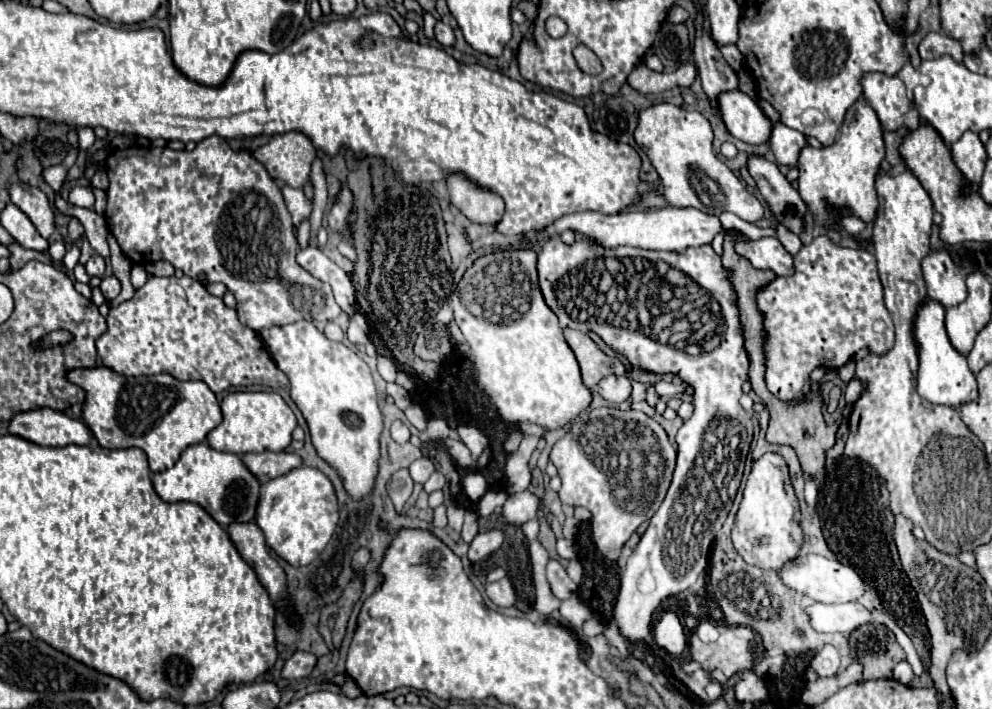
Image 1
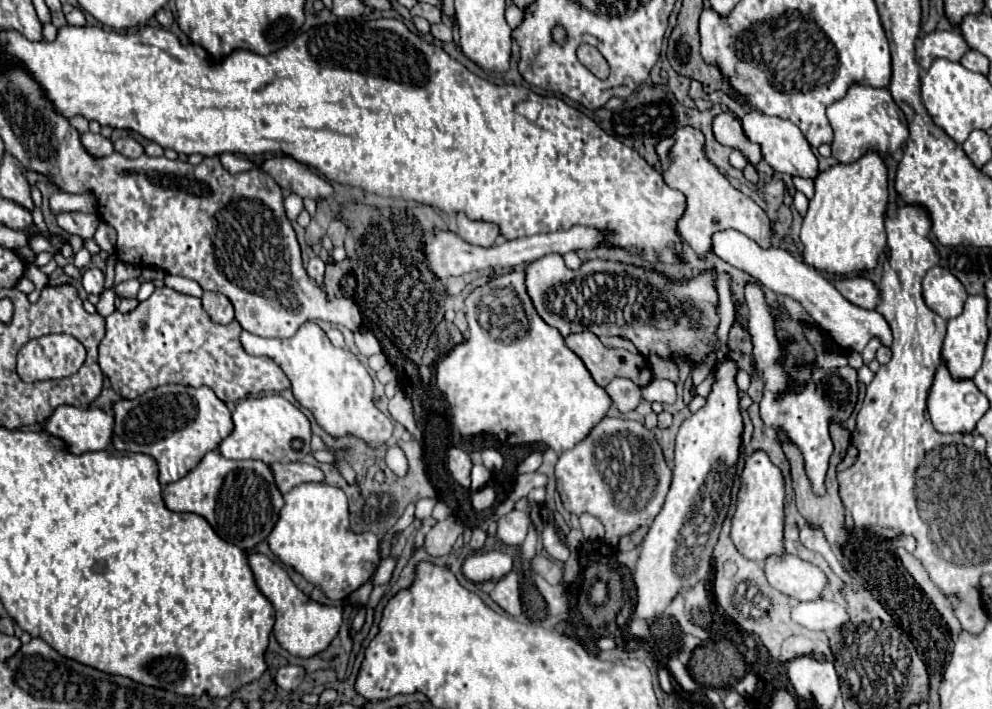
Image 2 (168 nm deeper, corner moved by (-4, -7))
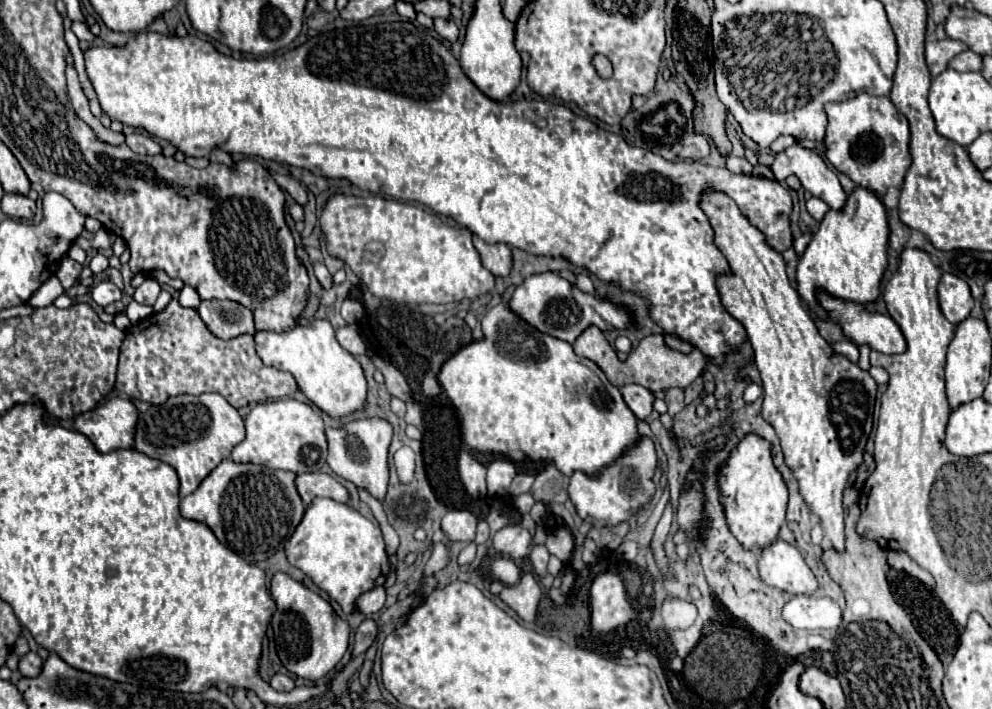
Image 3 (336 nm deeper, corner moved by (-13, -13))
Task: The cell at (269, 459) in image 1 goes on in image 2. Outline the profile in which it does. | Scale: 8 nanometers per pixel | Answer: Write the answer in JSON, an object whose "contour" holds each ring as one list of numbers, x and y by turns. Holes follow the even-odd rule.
{"contour":[[272,463,270,465,278,491,280,493,288,493,292,487,300,485,300,483,320,483,324,481,324,473,308,463]]}

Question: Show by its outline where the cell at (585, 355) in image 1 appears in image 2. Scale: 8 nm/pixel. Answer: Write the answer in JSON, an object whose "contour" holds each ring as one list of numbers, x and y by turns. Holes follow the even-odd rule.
{"contour":[[590,331,568,335,566,347,572,349,584,361,592,379,600,387,606,387,616,377,626,377,634,381,638,387,648,385,652,379,652,371,646,359,642,359,638,353,634,355,624,349,608,349]]}

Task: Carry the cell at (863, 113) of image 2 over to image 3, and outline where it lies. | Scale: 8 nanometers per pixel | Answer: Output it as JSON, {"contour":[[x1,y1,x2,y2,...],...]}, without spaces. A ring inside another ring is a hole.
{"contour":[[859,93,841,103,827,103,827,133,823,137,825,159,855,185,883,197,889,187,901,189,903,177,911,165,909,153,909,123,895,109,889,97,873,97]]}

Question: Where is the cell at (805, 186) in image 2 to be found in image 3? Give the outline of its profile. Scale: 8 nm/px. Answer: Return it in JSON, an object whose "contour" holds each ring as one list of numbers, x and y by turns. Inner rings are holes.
{"contour":[[811,197,811,199,807,201,807,211,809,211,809,215,811,215,815,221,821,221,823,215,829,211,829,207,827,207,827,203,823,203,821,199]]}

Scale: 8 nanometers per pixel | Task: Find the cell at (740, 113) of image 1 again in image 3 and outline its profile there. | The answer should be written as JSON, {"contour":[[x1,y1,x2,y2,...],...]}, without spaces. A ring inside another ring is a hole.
{"contour":[[793,145,775,155,771,171,777,181,785,181,791,173,799,177,801,185,813,195,823,199,831,209,841,211,847,203,847,193,843,191,837,175,827,167,823,157,801,145]]}

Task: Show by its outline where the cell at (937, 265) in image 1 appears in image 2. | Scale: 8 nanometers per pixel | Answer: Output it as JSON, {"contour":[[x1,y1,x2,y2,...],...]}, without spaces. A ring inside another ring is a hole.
{"contour":[[938,265,926,273,922,289,926,305,936,311,942,319,958,317,968,297,964,285,948,269,942,269]]}

